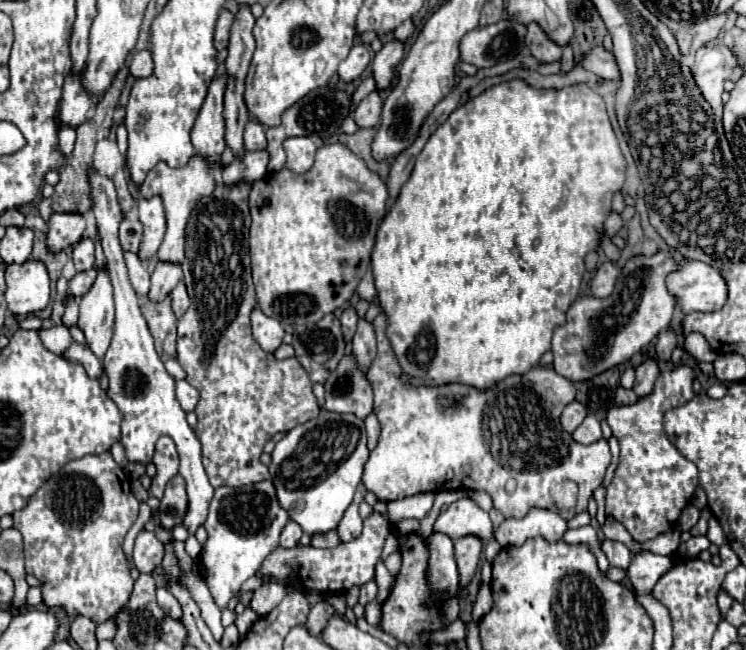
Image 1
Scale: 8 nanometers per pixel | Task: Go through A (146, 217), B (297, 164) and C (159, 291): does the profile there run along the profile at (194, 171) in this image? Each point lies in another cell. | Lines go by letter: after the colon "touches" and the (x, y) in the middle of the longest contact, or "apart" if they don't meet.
A: touches (165, 217)
B: apart
C: touches (167, 262)

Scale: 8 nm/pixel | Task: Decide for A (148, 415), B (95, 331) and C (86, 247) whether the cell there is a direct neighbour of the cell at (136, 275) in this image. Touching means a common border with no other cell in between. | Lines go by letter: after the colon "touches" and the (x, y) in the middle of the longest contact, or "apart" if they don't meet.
A: touches (128, 277)
B: apart
C: apart

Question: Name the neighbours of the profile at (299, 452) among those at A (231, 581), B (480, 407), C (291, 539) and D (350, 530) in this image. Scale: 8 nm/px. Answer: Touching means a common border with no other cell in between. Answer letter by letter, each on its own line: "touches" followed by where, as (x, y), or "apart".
A: touches (278, 500)
B: touches (364, 466)
C: touches (297, 525)
D: touches (344, 512)

